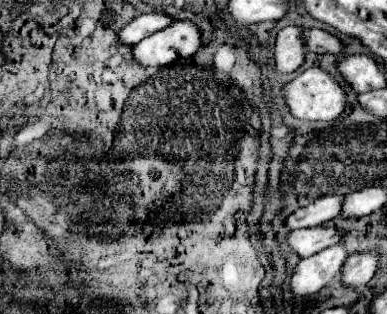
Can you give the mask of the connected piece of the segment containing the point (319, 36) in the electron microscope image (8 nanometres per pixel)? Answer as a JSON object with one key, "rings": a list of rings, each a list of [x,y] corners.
{"rings":[[[306,30],[300,34],[302,44],[308,52],[316,52],[316,54],[338,54],[344,46],[340,44],[338,38],[334,38],[332,34],[324,32],[324,30]]]}

